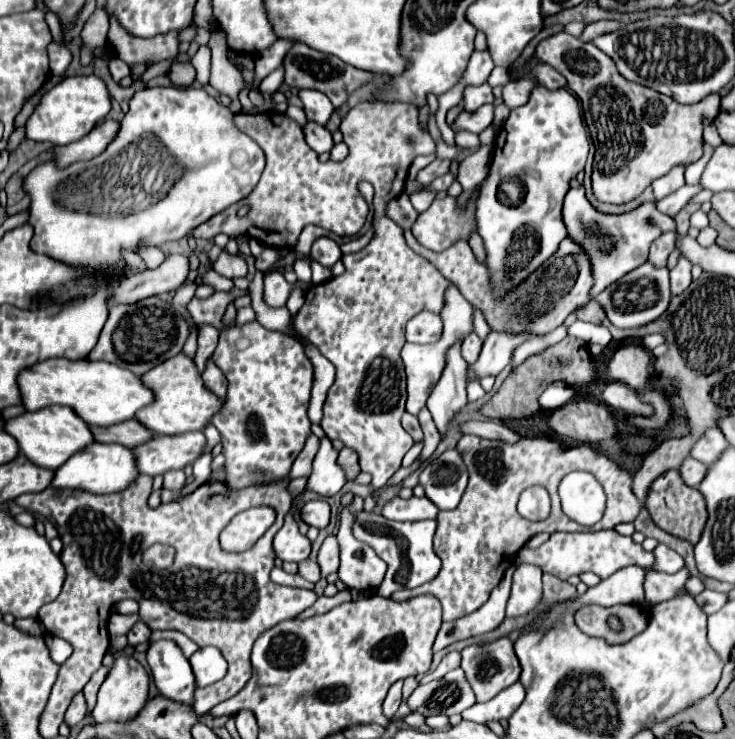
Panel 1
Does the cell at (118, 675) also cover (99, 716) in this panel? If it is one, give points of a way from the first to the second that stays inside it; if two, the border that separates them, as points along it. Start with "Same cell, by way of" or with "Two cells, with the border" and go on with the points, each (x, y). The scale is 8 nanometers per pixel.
Same cell, by way of (116, 697)

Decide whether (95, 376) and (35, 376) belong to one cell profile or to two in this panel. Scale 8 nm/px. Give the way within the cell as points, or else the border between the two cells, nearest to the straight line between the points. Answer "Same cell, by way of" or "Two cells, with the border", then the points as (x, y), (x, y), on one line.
Same cell, by way of (66, 378)

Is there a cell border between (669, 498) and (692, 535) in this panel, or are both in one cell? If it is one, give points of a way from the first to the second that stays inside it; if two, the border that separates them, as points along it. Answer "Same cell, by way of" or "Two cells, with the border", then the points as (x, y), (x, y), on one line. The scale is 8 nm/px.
Same cell, by way of (680, 509), (696, 520)

